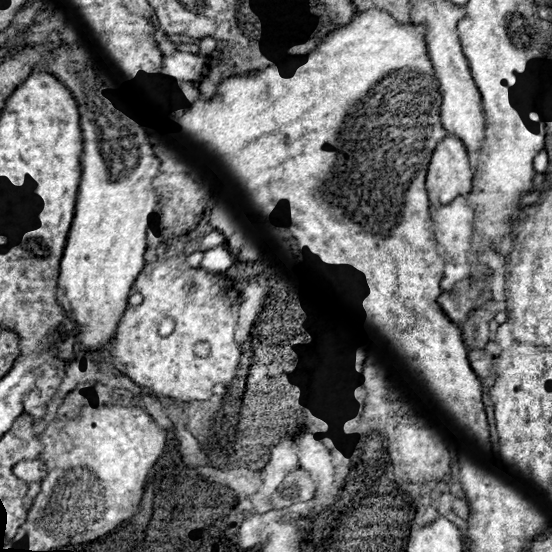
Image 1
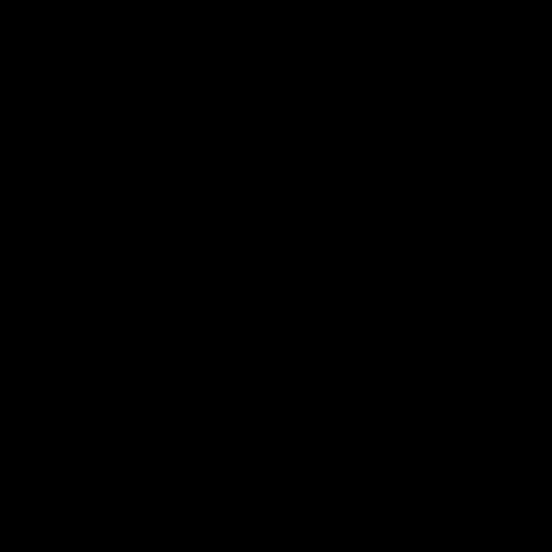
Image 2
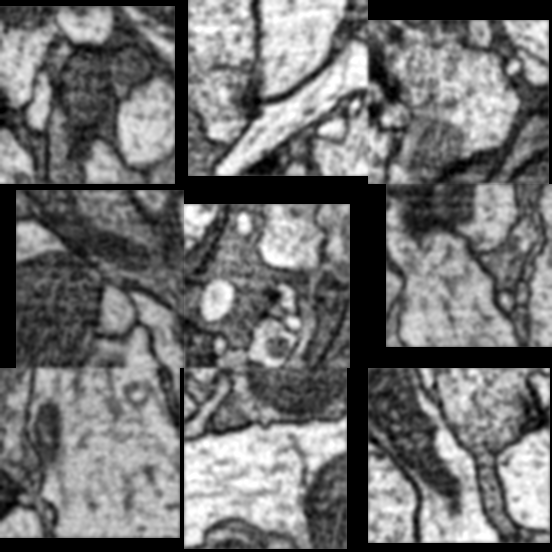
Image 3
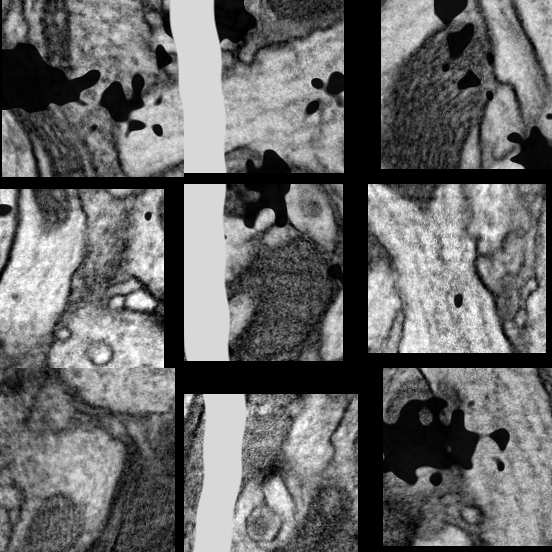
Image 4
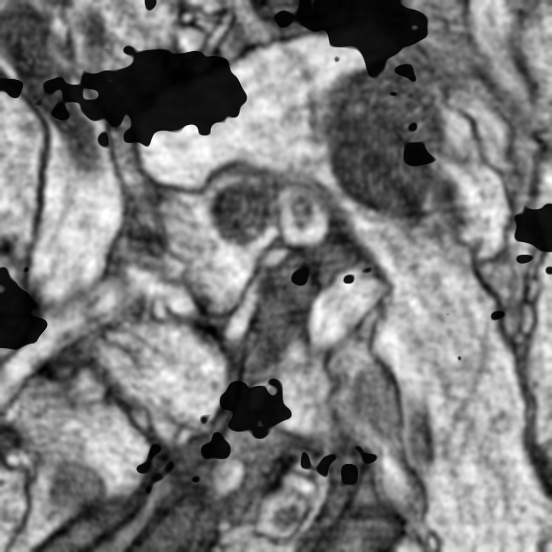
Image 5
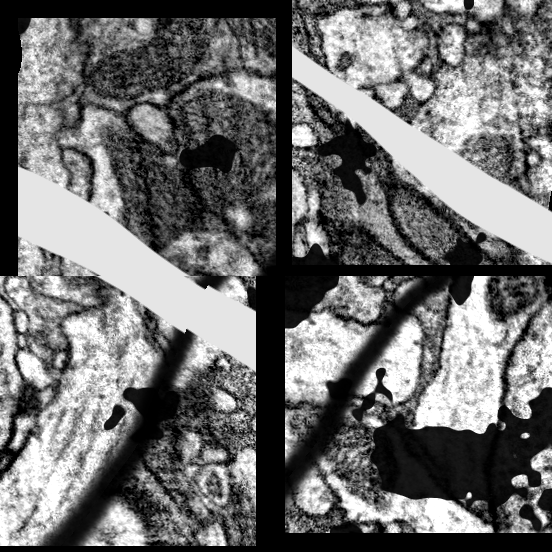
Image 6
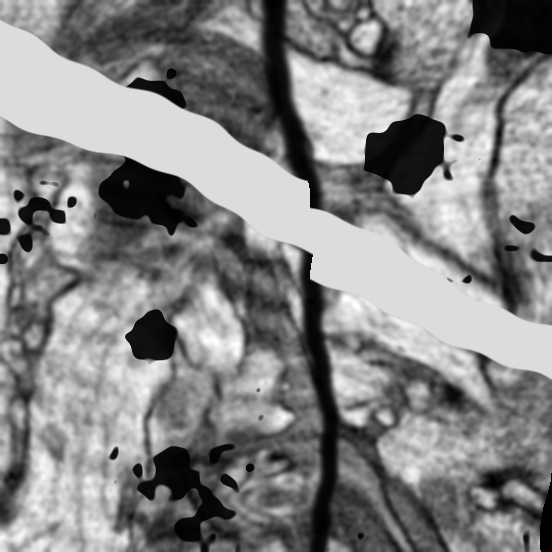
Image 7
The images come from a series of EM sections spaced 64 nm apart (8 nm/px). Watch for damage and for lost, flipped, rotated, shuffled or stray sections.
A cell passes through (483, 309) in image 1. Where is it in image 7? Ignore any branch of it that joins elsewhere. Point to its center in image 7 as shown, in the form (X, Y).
(33, 335)

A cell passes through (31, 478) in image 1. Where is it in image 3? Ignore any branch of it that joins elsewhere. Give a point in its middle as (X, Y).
(391, 114)

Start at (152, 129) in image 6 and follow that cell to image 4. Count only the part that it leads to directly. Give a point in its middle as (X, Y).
(501, 126)

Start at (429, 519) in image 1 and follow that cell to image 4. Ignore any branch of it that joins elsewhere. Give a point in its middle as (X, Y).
(428, 525)

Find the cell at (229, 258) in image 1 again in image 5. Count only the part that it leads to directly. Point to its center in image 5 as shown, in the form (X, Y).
(53, 331)

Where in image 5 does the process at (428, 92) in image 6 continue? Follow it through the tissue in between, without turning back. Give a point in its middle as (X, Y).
(142, 422)

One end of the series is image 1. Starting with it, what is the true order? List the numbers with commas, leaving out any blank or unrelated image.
1, 4, 5, 3, 7, 6

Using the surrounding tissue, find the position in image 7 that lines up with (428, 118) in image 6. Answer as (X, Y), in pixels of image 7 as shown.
(393, 442)

